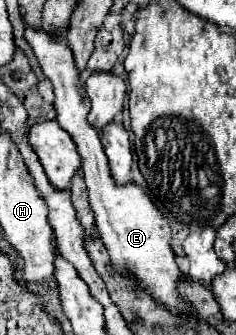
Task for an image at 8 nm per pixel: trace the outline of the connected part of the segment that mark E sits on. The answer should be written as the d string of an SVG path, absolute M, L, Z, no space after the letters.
M25 24L25 38L35 52L43 74L53 84L53 90L55 90L53 108L57 110L57 122L65 132L69 132L69 136L77 144L77 152L83 160L81 170L87 184L89 204L91 204L91 210L95 212L95 226L101 234L103 244L109 250L109 256L115 268L119 272L125 272L125 270L131 272L137 278L137 282L143 288L149 288L149 294L155 300L161 300L167 306L167 310L171 310L173 314L189 314L191 304L181 300L177 294L177 282L183 280L185 274L179 270L175 262L175 254L169 246L169 238L171 238L169 222L165 222L165 216L157 210L157 206L151 202L149 194L141 186L133 182L127 186L113 184L113 178L107 172L107 156L103 152L99 132L87 122L89 98L83 90L83 82L79 80L79 70L67 46L67 38L47 32L43 28L35 30L27 24Z

